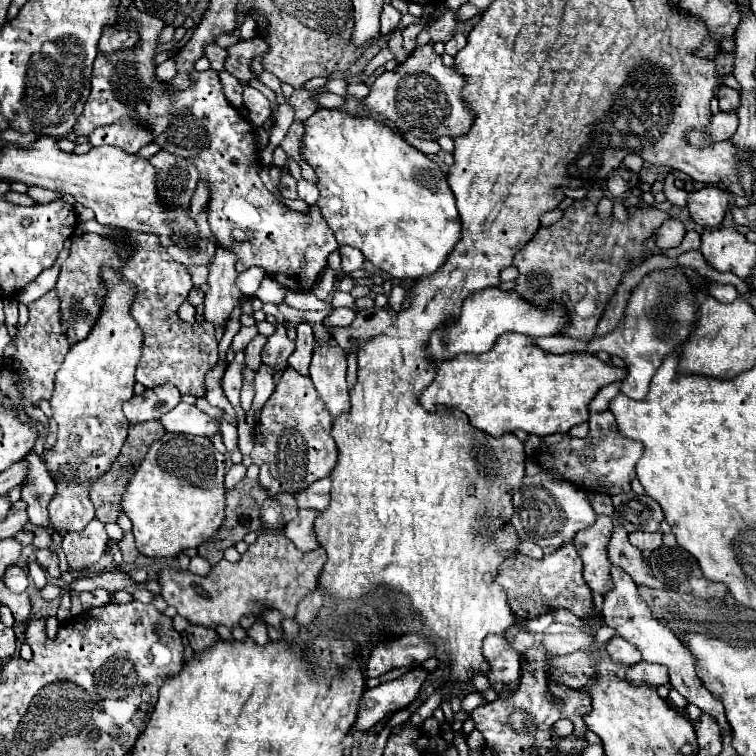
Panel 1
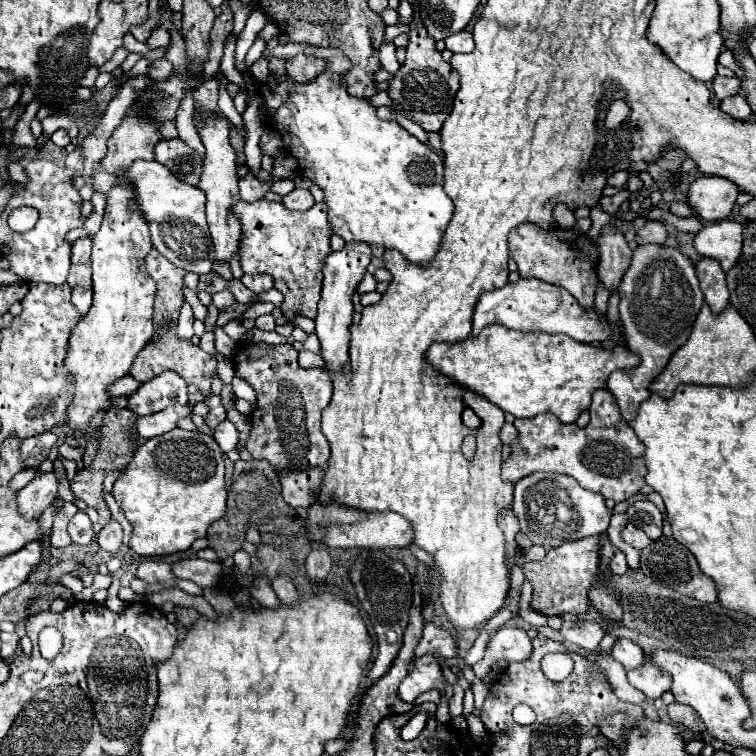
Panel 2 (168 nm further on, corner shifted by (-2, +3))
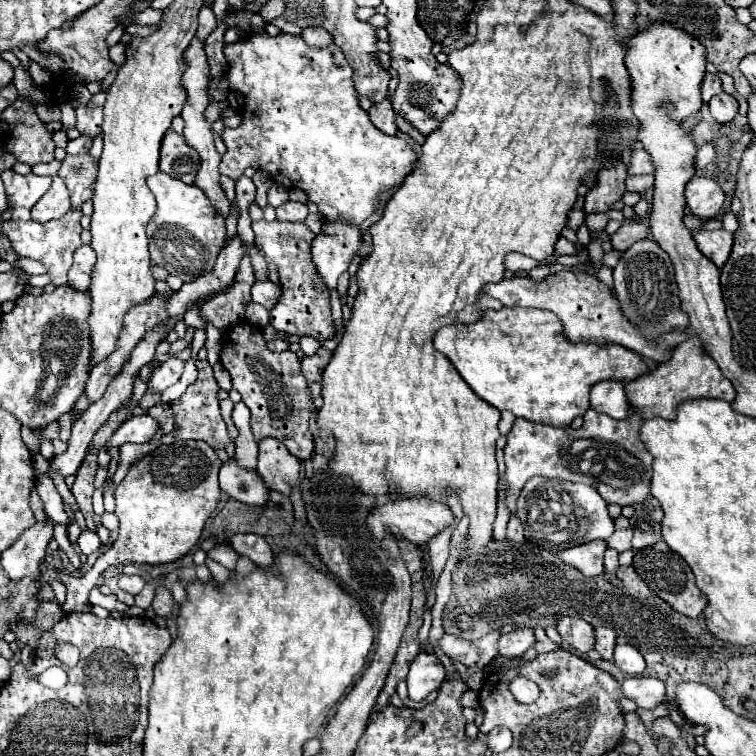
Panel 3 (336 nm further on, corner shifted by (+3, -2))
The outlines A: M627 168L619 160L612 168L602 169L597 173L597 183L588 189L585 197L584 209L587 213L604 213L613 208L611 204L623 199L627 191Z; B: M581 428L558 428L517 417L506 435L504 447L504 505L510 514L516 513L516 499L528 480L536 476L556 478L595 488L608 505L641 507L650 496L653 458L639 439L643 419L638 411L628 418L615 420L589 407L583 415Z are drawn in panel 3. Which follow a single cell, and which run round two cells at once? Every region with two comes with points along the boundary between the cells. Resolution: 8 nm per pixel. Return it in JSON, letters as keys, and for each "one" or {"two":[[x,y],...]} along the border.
{"A":"one","B":"one"}

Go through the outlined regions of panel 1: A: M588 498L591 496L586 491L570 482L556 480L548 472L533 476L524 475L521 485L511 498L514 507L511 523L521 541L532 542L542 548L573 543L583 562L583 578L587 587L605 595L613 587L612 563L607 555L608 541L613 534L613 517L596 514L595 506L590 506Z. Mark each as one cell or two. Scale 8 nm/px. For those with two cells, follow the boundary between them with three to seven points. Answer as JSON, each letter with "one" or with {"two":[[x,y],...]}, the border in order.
{"A":{"two":[[597,514],[595,520],[588,527],[584,527],[573,536],[573,542]]}}

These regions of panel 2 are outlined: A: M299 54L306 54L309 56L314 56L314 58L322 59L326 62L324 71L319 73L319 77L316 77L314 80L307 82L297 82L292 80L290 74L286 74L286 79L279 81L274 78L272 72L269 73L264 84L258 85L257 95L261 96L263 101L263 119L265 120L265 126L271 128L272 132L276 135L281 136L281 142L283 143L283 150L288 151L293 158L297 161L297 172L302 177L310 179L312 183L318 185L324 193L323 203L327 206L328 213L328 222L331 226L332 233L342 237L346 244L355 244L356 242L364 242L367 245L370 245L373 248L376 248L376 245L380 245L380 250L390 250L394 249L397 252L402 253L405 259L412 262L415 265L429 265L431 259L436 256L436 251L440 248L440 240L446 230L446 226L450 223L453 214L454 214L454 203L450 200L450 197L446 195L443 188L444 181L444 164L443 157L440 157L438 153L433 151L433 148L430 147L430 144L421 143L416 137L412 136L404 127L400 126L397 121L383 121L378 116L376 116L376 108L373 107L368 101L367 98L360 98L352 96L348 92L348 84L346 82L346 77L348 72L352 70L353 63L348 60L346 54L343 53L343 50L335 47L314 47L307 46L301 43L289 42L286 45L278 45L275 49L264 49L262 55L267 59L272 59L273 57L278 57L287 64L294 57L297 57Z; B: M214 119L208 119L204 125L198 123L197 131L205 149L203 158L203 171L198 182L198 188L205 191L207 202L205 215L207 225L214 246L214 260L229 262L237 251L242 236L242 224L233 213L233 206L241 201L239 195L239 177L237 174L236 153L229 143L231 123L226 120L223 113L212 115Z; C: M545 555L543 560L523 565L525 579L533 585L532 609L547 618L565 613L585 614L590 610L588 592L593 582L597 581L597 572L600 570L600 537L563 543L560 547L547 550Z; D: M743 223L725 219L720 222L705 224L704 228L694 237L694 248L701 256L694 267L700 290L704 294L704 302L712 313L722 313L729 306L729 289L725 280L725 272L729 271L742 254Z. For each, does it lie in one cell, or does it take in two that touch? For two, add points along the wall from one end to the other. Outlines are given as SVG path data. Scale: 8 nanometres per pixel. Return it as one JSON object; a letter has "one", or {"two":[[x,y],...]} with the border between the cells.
{"A":"one","B":"one","C":"one","D":{"two":[[701,256],[710,256],[725,271]]}}

